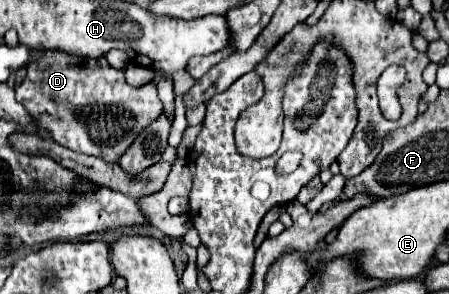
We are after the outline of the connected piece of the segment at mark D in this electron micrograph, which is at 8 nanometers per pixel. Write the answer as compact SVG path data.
M50 52L50 56L44 54L38 62L32 62L28 66L26 80L20 88L16 88L16 100L28 110L38 128L52 136L54 142L80 154L98 156L106 162L120 162L122 154L128 150L128 146L132 146L138 134L162 114L162 102L154 82L134 88L126 82L124 70L112 68L106 58L76 58L64 52Z

